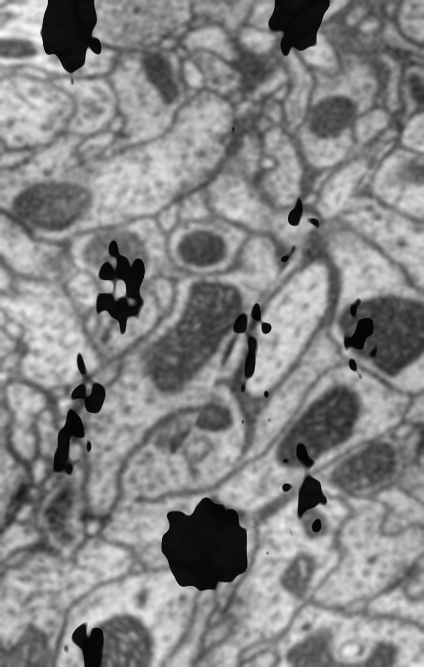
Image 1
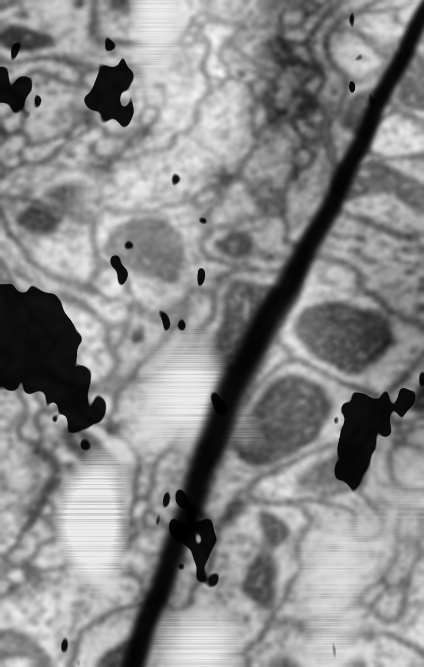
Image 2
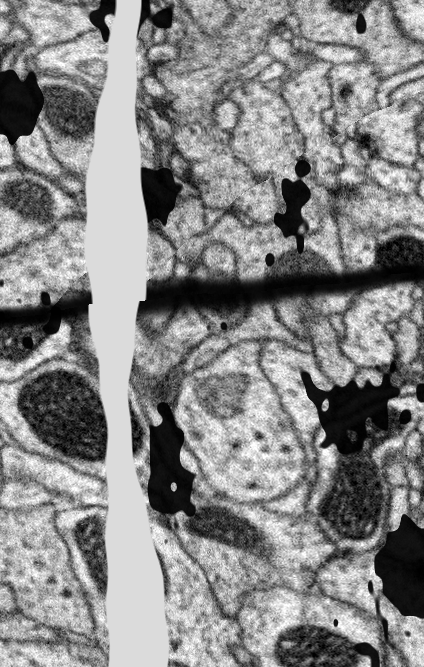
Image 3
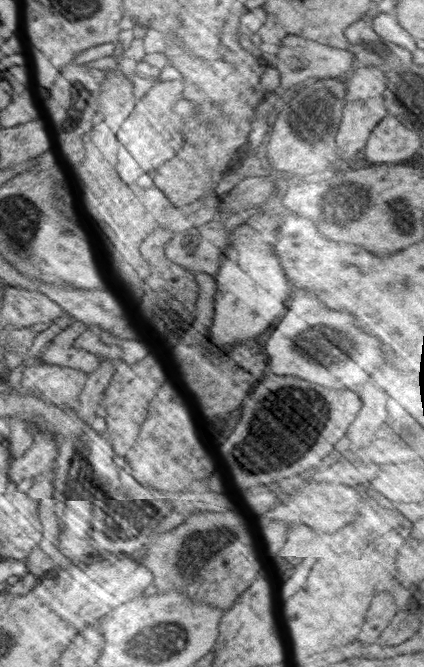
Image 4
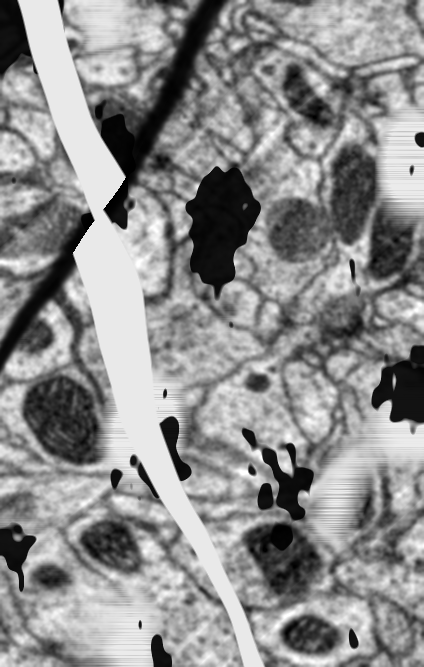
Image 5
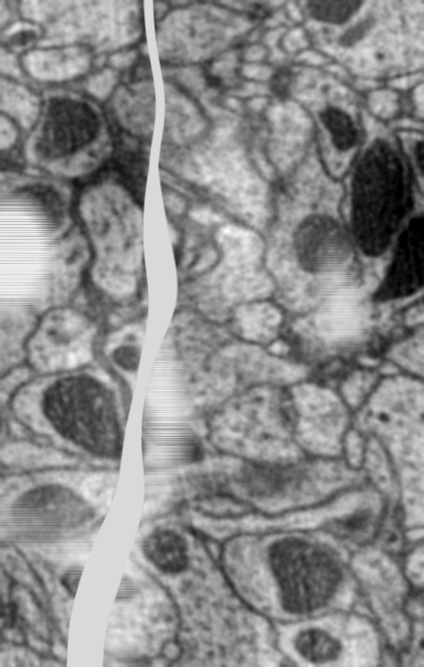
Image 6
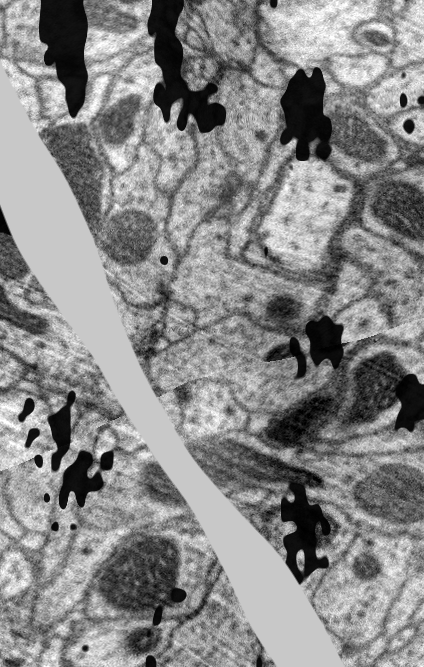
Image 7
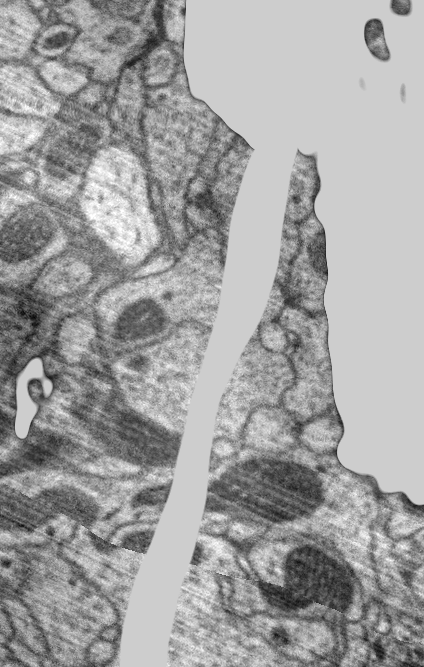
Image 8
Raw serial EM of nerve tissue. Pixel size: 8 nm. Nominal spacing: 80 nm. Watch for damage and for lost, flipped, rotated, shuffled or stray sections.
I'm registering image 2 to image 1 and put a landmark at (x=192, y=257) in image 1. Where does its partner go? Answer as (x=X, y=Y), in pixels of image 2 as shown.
(x=226, y=252)

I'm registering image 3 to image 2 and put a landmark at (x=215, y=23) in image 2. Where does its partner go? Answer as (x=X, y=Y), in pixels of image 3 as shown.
(x=267, y=23)

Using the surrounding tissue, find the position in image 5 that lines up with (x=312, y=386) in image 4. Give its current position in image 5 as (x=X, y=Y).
(x=41, y=383)

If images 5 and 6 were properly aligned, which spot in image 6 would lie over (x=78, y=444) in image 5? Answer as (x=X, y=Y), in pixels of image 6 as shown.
(x=104, y=445)

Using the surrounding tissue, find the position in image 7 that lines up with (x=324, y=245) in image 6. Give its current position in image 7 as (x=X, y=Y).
(x=125, y=238)

